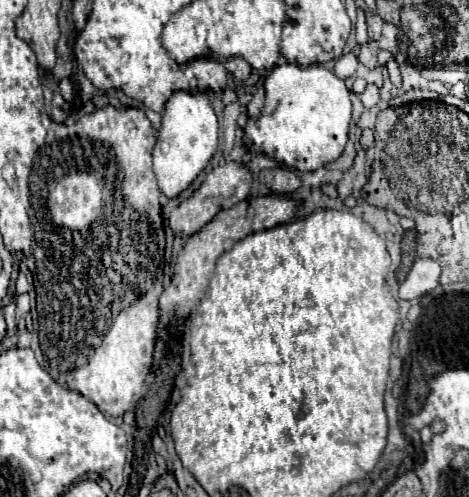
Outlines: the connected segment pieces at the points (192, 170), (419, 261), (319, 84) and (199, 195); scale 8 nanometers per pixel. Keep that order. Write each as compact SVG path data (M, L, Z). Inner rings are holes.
M176 90L166 100L162 112L162 128L158 130L158 140L152 156L158 186L168 198L174 198L186 190L206 168L218 146L218 131L218 118L206 90L196 90L194 94L188 90Z
M416 258L408 278L400 284L400 298L414 300L440 284L440 264L432 258Z
M276 66L264 80L266 102L258 118L244 126L244 144L250 152L264 152L282 166L300 172L316 170L340 158L348 142L348 124L352 114L350 92L332 70L322 66Z
M226 162L222 166L216 166L212 172L206 174L202 186L186 200L180 202L172 212L170 212L170 228L174 232L174 236L192 236L196 234L218 210L226 210L236 206L238 202L248 198L250 192L250 184L252 184L252 174L246 166L240 166L236 162Z

